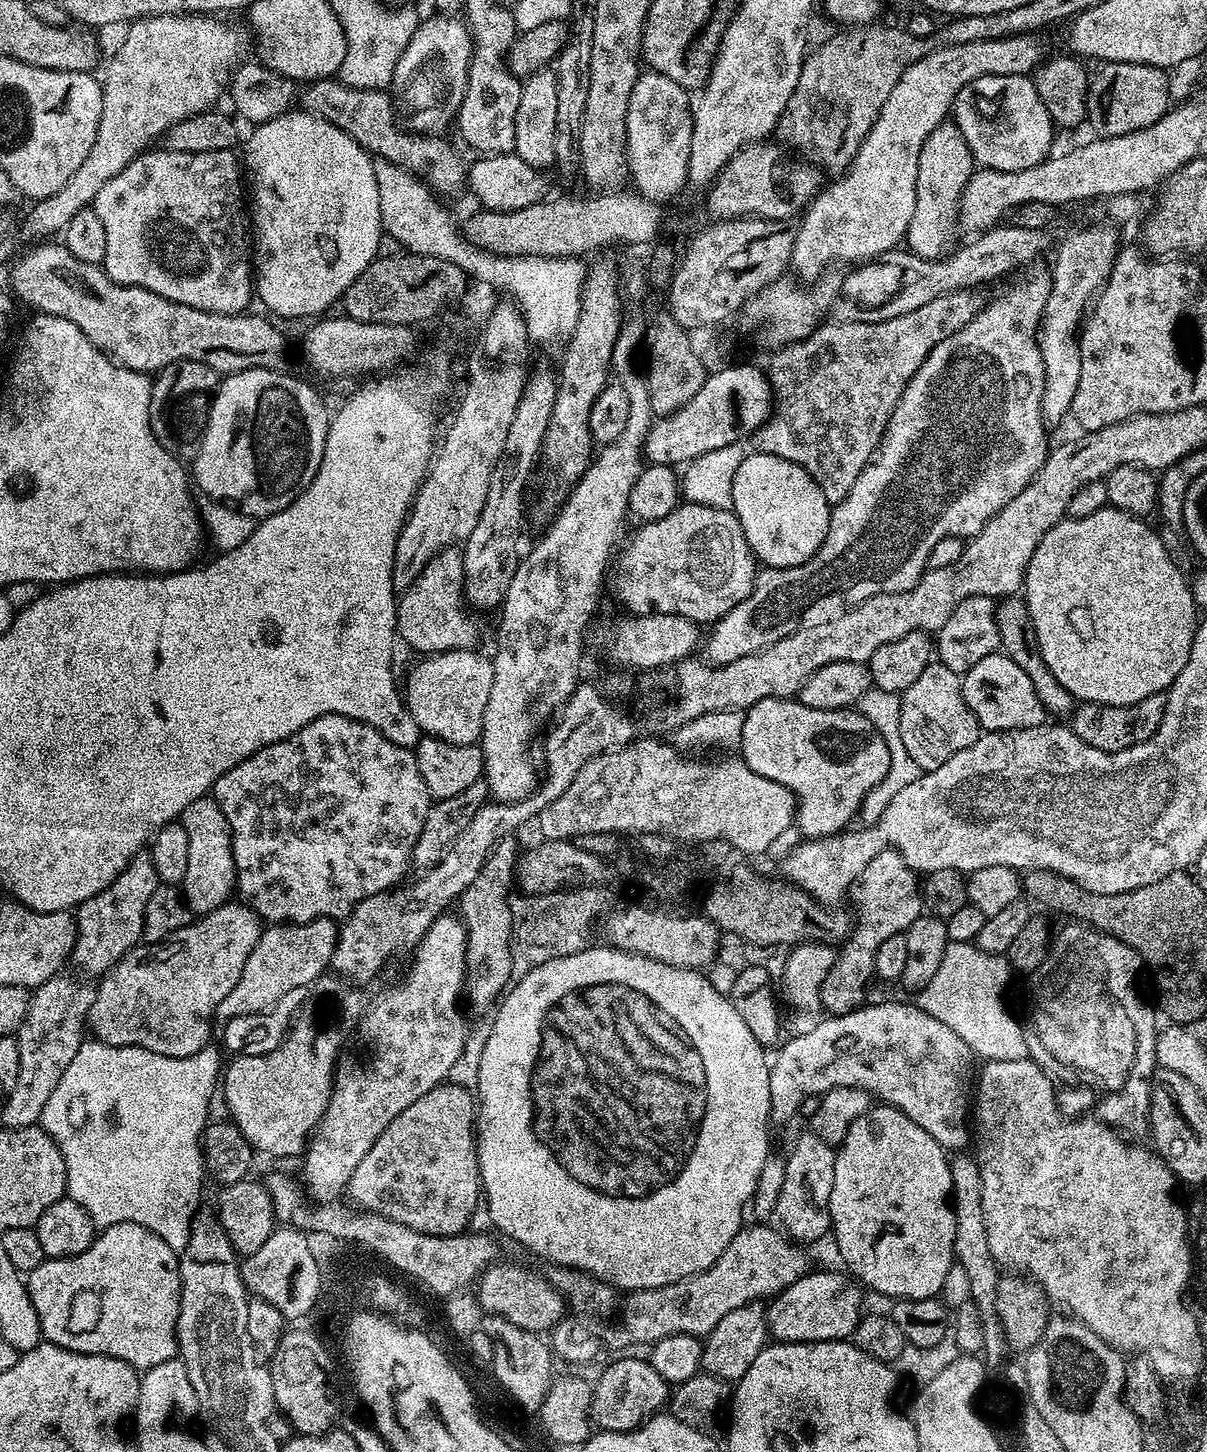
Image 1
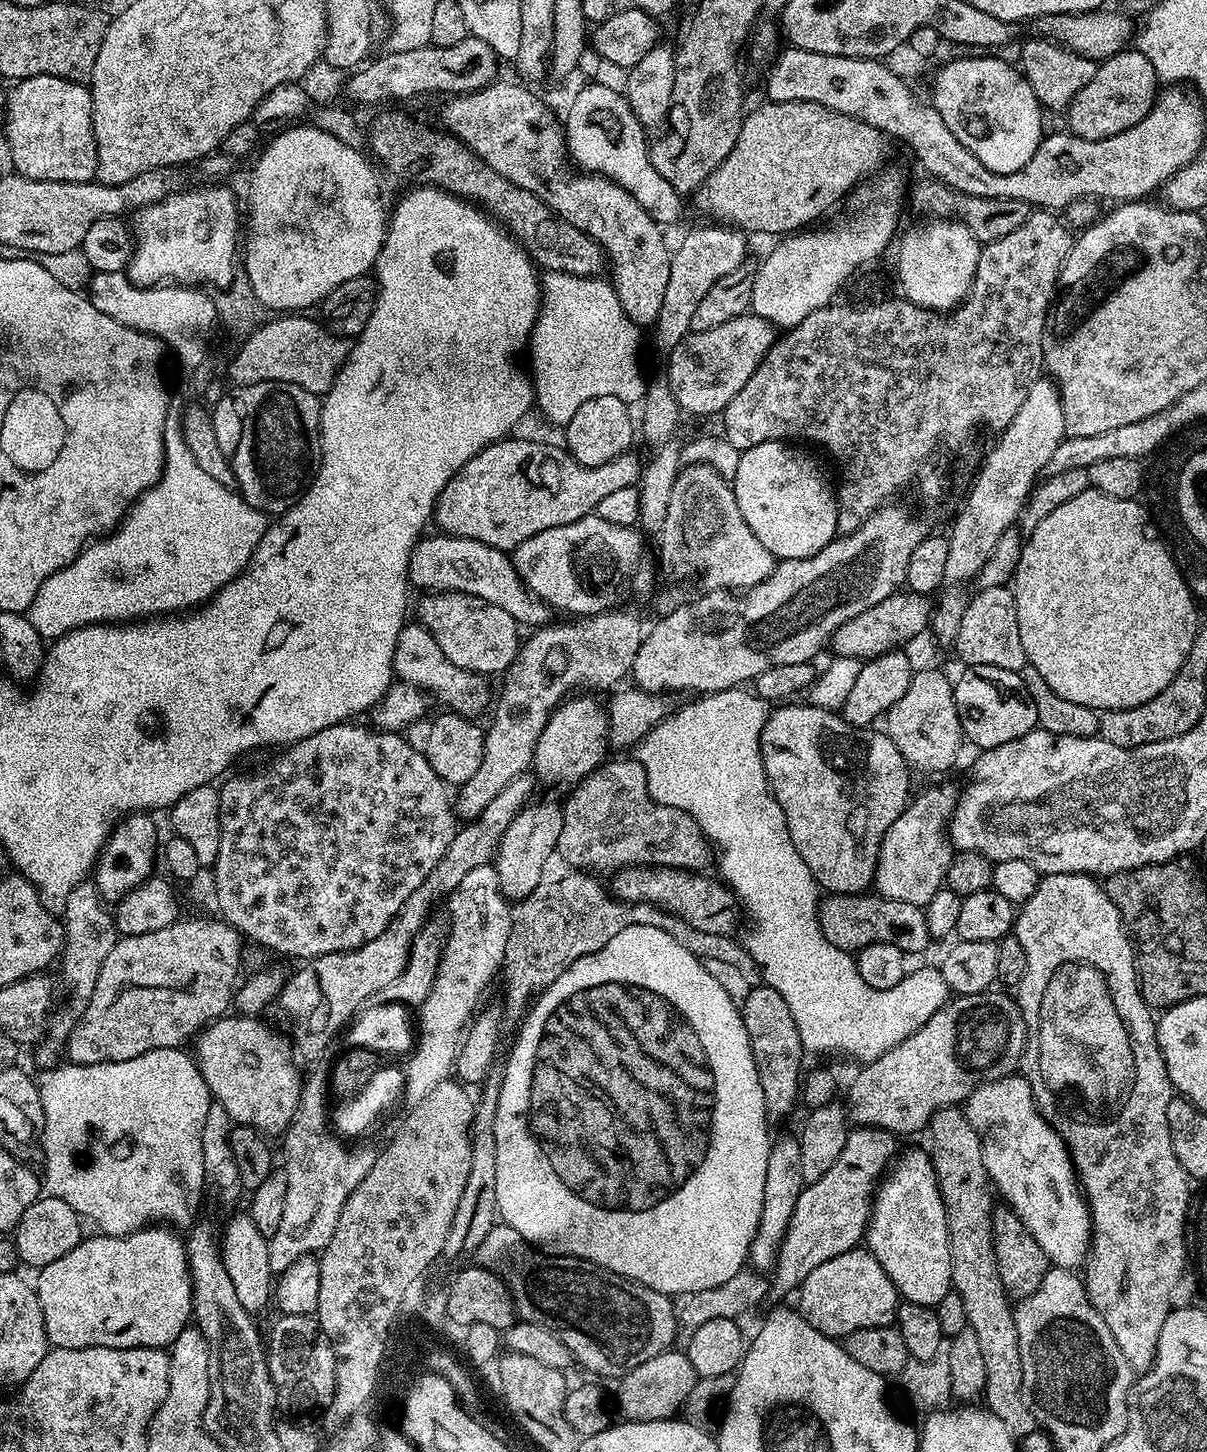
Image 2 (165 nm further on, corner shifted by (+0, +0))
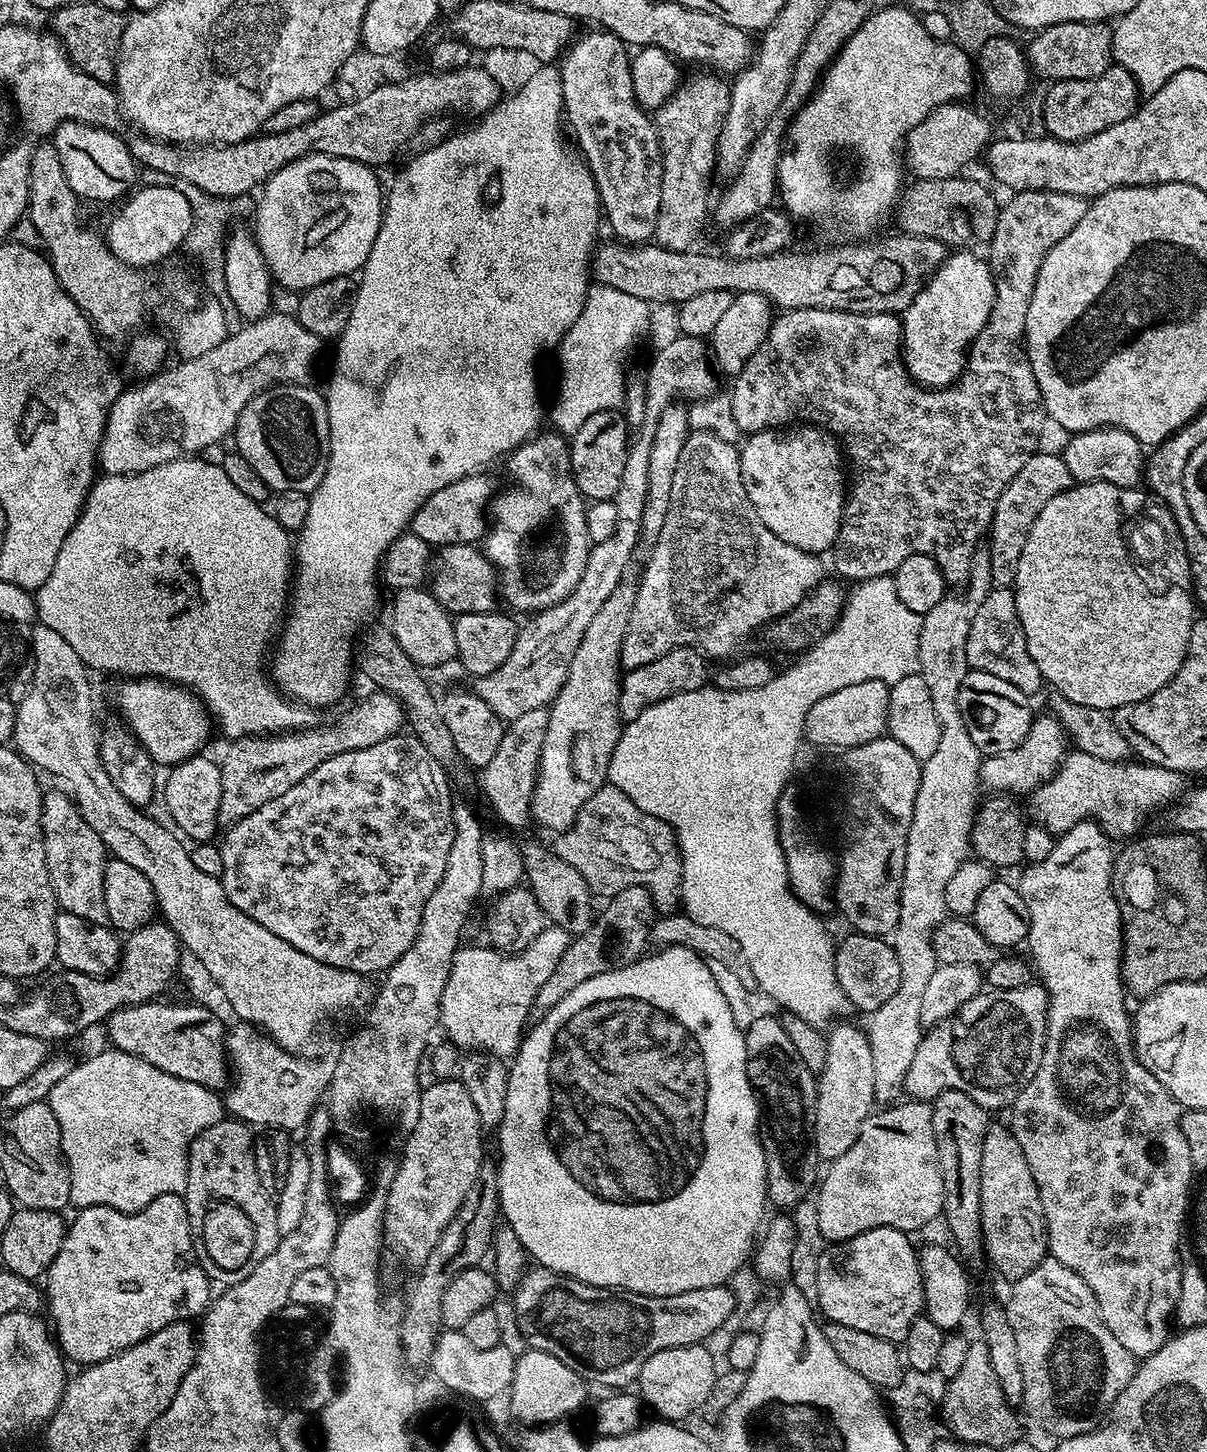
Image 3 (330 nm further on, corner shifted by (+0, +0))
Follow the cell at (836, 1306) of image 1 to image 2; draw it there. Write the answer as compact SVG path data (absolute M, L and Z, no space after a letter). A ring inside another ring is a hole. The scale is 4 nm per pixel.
M857 1246L830 1262L822 1262L798 1289L798 1311L822 1334L833 1338L849 1336L854 1330L886 1328L895 1321L902 1297L867 1247Z

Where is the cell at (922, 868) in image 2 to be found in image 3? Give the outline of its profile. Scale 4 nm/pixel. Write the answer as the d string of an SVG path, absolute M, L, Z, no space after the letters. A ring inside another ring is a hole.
M1037 715L1032 721L1026 738L1014 750L1002 750L1002 754L984 756L980 762L980 782L985 789L996 794L1031 794L1048 781L1060 767L1061 760L1069 751L1070 741L1055 716Z

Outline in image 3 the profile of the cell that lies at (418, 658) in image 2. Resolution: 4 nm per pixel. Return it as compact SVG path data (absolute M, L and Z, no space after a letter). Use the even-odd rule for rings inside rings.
M423 587L401 588L392 600L392 621L390 627L394 638L398 638L398 646L406 650L406 654L421 669L436 668L439 664L448 664L457 659L456 639L454 638L453 617L436 601L431 591Z

